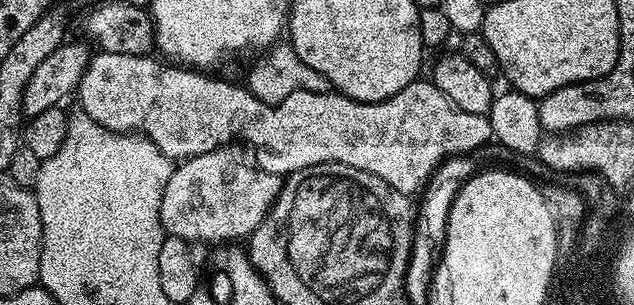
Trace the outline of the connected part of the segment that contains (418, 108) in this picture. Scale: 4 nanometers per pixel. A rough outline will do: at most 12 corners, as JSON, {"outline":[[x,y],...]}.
{"outline":[[97,52],[79,108],[187,159],[346,163],[416,195],[493,140],[431,80],[277,105],[152,55]]}

